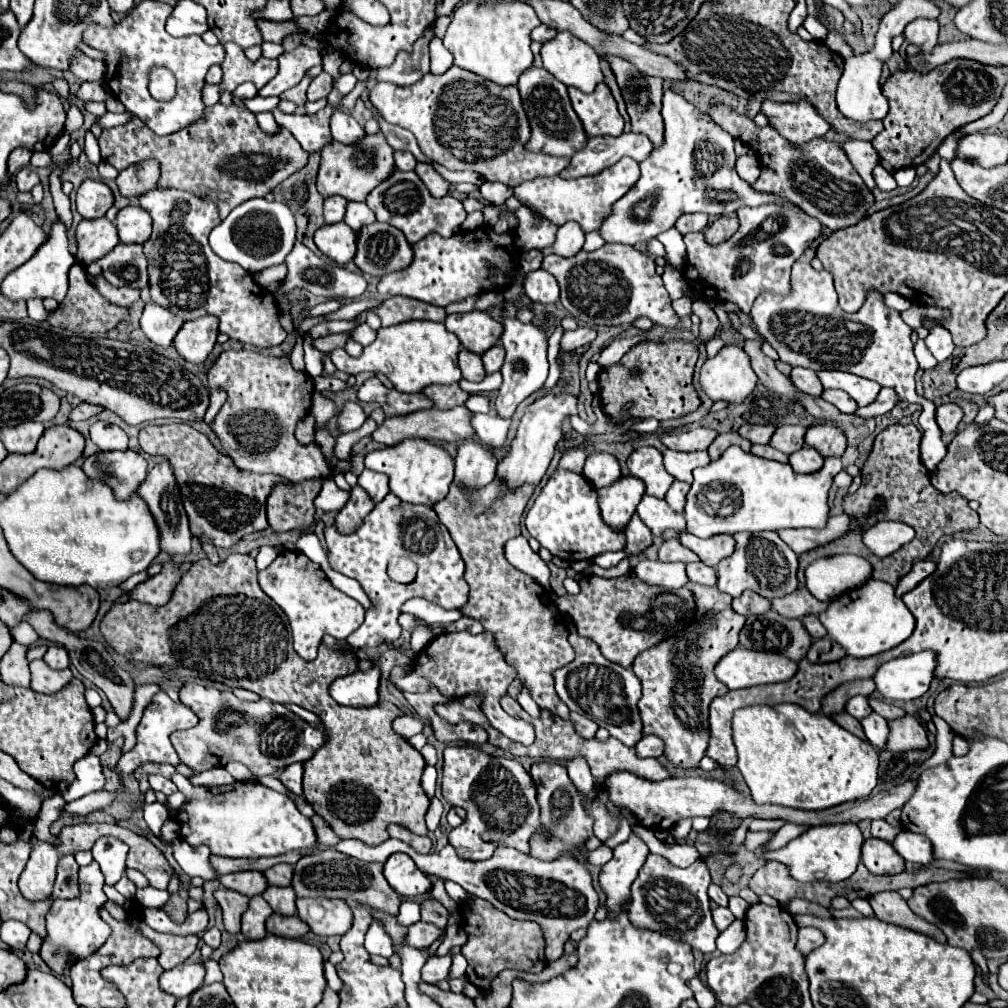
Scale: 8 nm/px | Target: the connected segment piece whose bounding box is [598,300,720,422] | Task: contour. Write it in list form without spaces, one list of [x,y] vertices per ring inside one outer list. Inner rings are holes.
[[[705,300],[693,302],[692,313],[700,319],[699,336],[696,342],[688,342],[688,340],[668,340],[658,344],[640,342],[634,348],[630,348],[630,352],[624,354],[624,358],[618,364],[612,364],[598,372],[602,408],[606,414],[620,416],[622,406],[626,402],[634,402],[630,416],[656,418],[658,422],[662,422],[662,420],[686,416],[700,408],[700,398],[692,386],[694,364],[699,357],[698,345],[706,344],[715,336],[720,322]],[[634,370],[638,370],[638,376],[632,376]]]

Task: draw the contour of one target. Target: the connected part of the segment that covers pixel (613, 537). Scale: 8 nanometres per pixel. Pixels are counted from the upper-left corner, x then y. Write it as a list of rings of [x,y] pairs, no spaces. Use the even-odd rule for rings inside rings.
[[[558,468],[540,490],[534,506],[526,516],[526,528],[542,548],[550,550],[552,556],[558,556],[566,562],[592,560],[602,552],[622,550],[626,546],[624,532],[614,530],[602,520],[594,486],[582,474],[564,468]]]

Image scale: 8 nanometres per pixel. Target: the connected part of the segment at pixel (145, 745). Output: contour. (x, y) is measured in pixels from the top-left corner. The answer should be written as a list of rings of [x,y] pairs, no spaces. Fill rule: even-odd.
[[[160,690],[154,698],[152,698],[152,704],[146,706],[144,710],[144,716],[138,724],[138,730],[136,730],[136,736],[138,736],[138,744],[134,746],[134,750],[130,750],[128,754],[122,754],[120,762],[118,762],[118,776],[124,778],[124,774],[132,774],[136,770],[136,766],[144,764],[144,762],[168,762],[172,766],[180,764],[180,758],[176,754],[176,750],[172,748],[170,744],[170,734],[176,730],[186,730],[186,728],[192,728],[198,724],[199,719],[188,706],[184,706],[182,702],[174,702],[170,700],[170,696]]]

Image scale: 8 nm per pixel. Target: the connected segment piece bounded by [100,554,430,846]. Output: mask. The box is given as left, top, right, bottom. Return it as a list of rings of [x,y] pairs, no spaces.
[[[230,554],[224,562],[212,564],[208,558],[198,560],[184,574],[172,600],[166,606],[154,608],[136,600],[126,604],[114,604],[100,624],[100,632],[106,642],[122,656],[148,662],[156,668],[168,670],[182,680],[212,680],[222,682],[228,688],[246,688],[272,702],[294,702],[314,712],[322,726],[326,743],[312,758],[304,762],[304,798],[312,804],[314,812],[336,832],[338,838],[356,838],[368,846],[376,846],[386,840],[388,824],[400,824],[414,834],[428,834],[424,816],[430,806],[430,798],[420,786],[424,772],[422,754],[408,744],[406,738],[394,732],[392,722],[404,712],[392,702],[379,702],[371,707],[350,708],[342,706],[328,694],[330,684],[346,674],[358,670],[358,658],[354,652],[330,650],[323,642],[319,646],[318,658],[304,662],[292,648],[292,634],[288,616],[268,598],[258,586],[256,560],[248,554]]]

